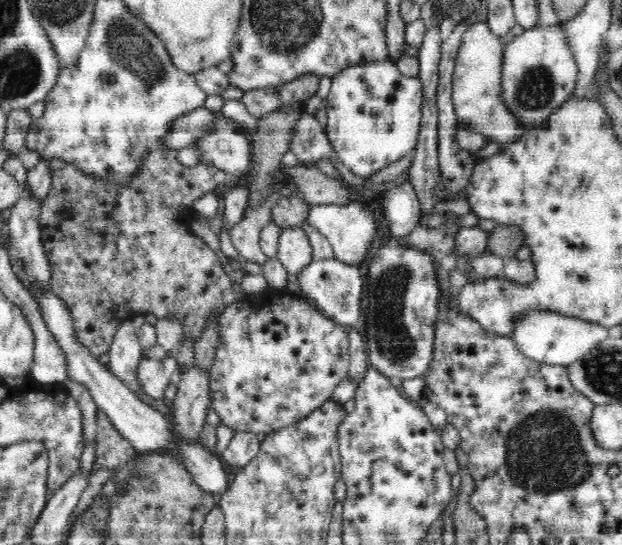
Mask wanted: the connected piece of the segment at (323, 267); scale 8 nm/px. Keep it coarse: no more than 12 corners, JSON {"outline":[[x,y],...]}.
{"outline":[[310,260],[306,299],[344,328],[359,325],[362,267]]}

